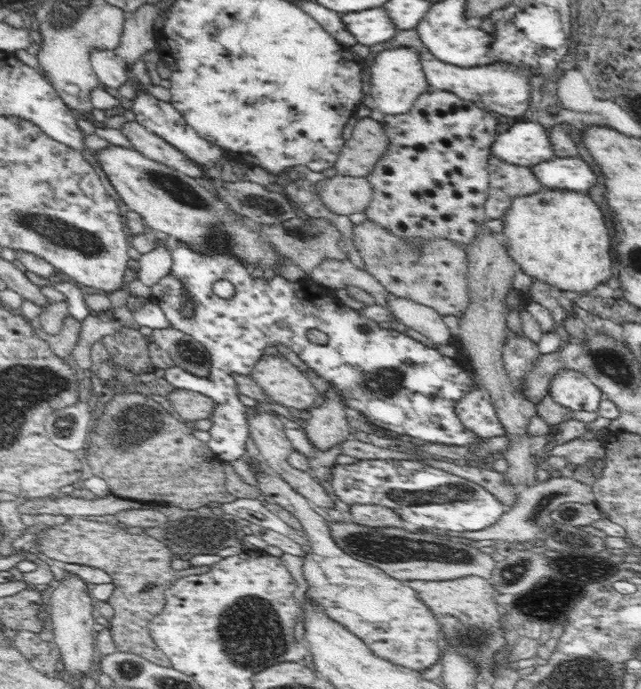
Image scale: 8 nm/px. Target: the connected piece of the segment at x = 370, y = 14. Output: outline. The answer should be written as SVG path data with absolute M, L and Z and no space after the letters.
M370 8L342 16L342 22L346 24L348 32L352 32L358 40L358 44L372 46L390 40L398 30L394 27L388 11L384 8Z

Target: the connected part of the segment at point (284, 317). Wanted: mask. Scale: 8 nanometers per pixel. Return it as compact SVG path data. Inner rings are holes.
M210 236L209 239L209 248L211 250L208 253L196 253L194 249L190 249L182 243L182 241L178 241L178 248L174 248L171 252L171 256L173 259L173 266L170 269L170 272L158 280L156 284L154 284L152 288L152 300L155 302L163 311L166 316L166 319L170 322L172 328L180 330L184 332L186 335L189 335L192 339L196 339L200 344L203 344L206 347L206 350L209 351L210 355L210 372L207 377L200 377L198 375L192 374L180 366L172 366L170 368L165 369L164 378L172 385L175 386L176 389L184 389L189 391L194 391L203 395L206 395L214 401L216 401L216 406L214 406L214 412L212 412L212 416L210 416L210 420L212 421L212 426L209 430L211 434L210 440L207 442L207 446L210 447L210 450L214 451L220 459L226 462L234 462L234 460L238 460L240 456L244 456L246 454L245 450L245 442L249 436L248 432L248 421L246 421L246 406L238 399L238 385L236 385L236 381L234 381L234 377L232 374L241 374L242 376L249 376L254 368L254 365L260 360L260 357L264 355L264 348L266 346L272 346L276 344L285 344L296 352L299 357L307 364L309 368L312 368L314 372L316 372L319 376L324 377L327 382L330 382L330 387L334 387L336 391L340 391L342 395L344 395L344 401L346 401L346 406L357 410L359 413L363 414L367 420L367 422L372 423L372 426L375 428L379 428L380 430L386 429L387 431L392 431L398 434L408 434L408 438L422 440L422 442L434 442L434 444L448 444L452 446L468 446L475 445L476 443L481 443L484 441L482 438L478 438L473 432L468 432L466 427L461 423L461 420L458 418L458 415L455 413L454 405L456 404L458 399L461 399L468 391L471 391L474 387L478 387L478 381L473 380L472 373L468 370L465 370L465 367L462 367L460 364L457 364L455 359L446 357L442 355L439 351L437 351L434 347L426 346L421 342L418 342L416 338L408 337L405 333L396 332L396 330L389 329L385 330L379 327L378 322L374 322L372 320L368 320L362 317L359 314L358 310L351 309L346 305L339 302L332 290L328 290L323 286L315 284L311 282L309 279L304 278L301 280L297 280L292 282L290 280L284 279L284 277L276 274L271 279L264 278L254 278L249 273L250 268L244 267L230 251L230 241L228 241L225 236ZM217 280L228 280L228 282L234 285L234 298L230 298L230 300L224 300L223 298L218 298L213 293L213 284ZM182 296L189 296L191 300L193 300L193 313L190 318L182 313ZM309 330L319 330L324 334L328 335L327 344L316 344L311 342L308 339L308 331Z

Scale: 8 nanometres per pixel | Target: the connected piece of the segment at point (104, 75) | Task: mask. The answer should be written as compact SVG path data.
M91 50L90 62L102 86L118 88L127 81L124 60L113 50Z

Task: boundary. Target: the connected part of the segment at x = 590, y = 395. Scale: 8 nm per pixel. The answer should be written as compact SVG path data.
M564 368L560 370L548 386L547 394L552 395L558 404L573 410L586 410L594 412L598 410L604 399L603 392L581 372Z

